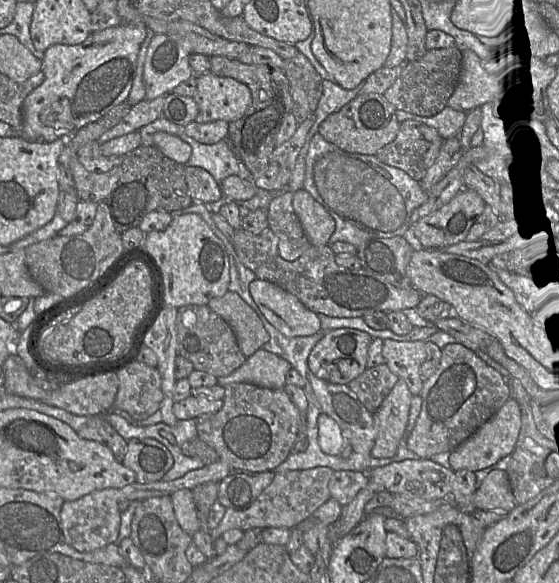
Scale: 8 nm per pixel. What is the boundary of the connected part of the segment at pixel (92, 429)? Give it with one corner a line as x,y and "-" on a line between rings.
103,414
88,417
88,421
77,431
77,434
83,439
97,441
106,445
112,450
115,459
122,463
128,441
118,434

